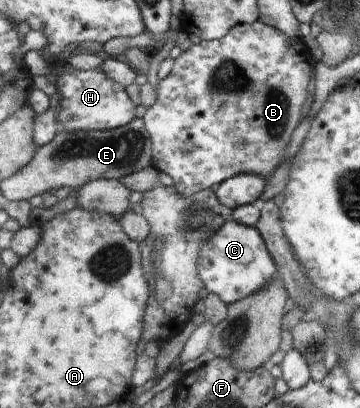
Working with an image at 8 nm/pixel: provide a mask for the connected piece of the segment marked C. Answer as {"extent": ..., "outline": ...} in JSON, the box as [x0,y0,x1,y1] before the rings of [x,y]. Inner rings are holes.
{"extent":[200,220,280,305],"outline":[[[231,220],[201,248],[200,277],[205,283],[204,291],[218,295],[228,305],[262,292],[280,277],[280,271],[260,231]]]}

